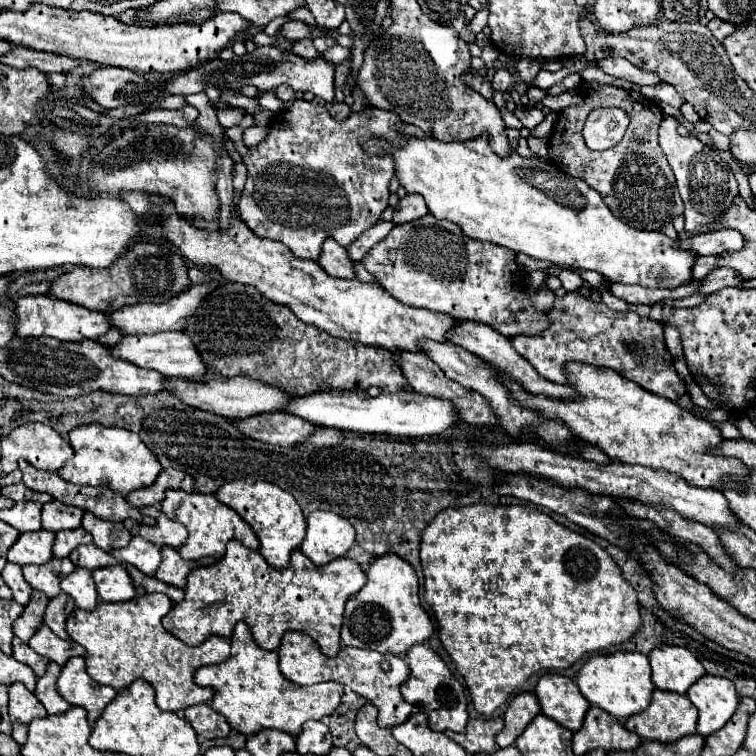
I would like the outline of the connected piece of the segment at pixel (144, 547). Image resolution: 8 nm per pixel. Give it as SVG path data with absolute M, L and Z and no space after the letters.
M134 536L126 548L120 548L116 556L120 562L134 564L148 576L154 576L156 568L160 566L160 548L138 536Z

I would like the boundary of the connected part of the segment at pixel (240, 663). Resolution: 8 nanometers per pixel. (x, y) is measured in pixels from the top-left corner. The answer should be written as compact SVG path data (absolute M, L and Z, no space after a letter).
M238 622L230 638L232 654L222 664L202 666L194 674L198 686L210 686L214 690L212 710L230 722L230 726L246 736L256 734L264 728L274 728L298 736L306 720L322 720L338 708L344 686L336 682L296 686L290 680L282 678L278 668L278 654L266 652L256 642L252 642L250 628L244 622Z

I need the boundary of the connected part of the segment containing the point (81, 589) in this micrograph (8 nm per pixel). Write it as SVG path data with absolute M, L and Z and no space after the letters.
M76 568L72 574L62 578L62 590L74 598L76 608L94 610L94 606L98 604L98 592L94 588L90 570Z

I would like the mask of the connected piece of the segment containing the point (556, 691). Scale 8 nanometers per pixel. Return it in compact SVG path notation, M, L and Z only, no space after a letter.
M544 674L534 692L546 716L556 720L560 726L568 726L572 732L582 728L590 704L580 694L574 680L560 674Z

